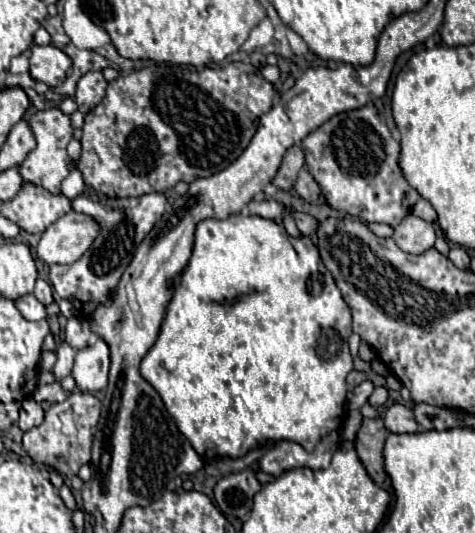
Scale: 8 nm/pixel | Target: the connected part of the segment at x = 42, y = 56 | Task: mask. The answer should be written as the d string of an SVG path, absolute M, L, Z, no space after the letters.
M32 45L30 47L30 75L36 81L44 81L50 87L62 85L72 59L54 45Z

